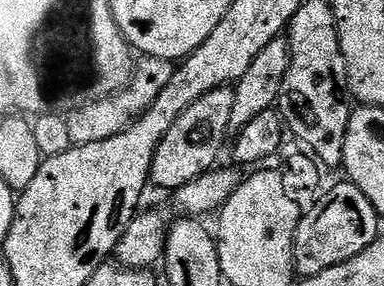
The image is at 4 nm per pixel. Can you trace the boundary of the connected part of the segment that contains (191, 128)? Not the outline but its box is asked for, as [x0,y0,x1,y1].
[150,86,236,194]

